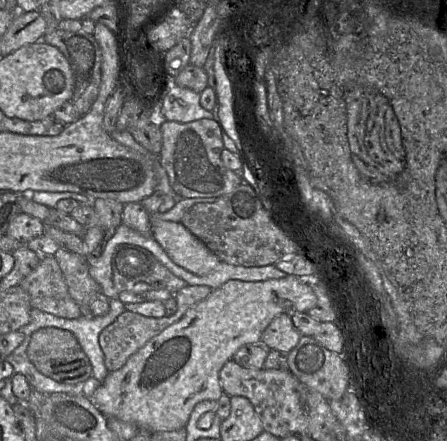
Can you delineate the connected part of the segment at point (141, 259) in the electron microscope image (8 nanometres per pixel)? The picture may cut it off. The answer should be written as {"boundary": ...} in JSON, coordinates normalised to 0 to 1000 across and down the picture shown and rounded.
{"boundary":[[[271,553],[248,590],[251,635],[264,667],[367,655],[391,669],[418,642],[380,617],[338,571],[313,558]]]}

